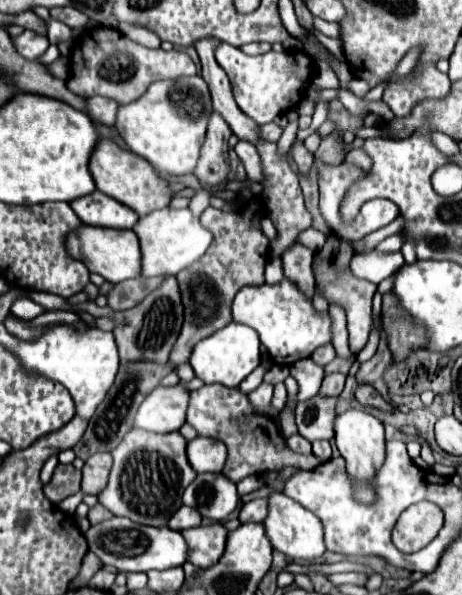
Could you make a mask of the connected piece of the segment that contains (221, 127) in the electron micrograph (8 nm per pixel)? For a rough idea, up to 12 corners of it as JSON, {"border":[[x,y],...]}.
{"border":[[212,114],[194,176],[210,188],[230,174],[232,130]]}

